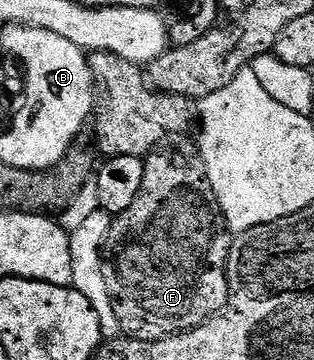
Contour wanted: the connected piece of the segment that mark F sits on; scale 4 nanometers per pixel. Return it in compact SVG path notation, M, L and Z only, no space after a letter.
M161 146L148 153L144 160L142 190L138 190L138 198L134 198L134 206L130 206L130 210L126 210L113 219L108 235L104 237L98 274L106 282L110 316L120 323L120 328L124 331L121 333L130 340L161 340L167 336L175 336L177 332L188 332L191 328L200 327L213 316L223 312L228 306L228 251L233 237L228 231L228 223L225 222L224 215L220 213L216 195L208 181L208 175L204 169L204 159L201 158L199 151L192 149L191 152L188 148L168 147Z

